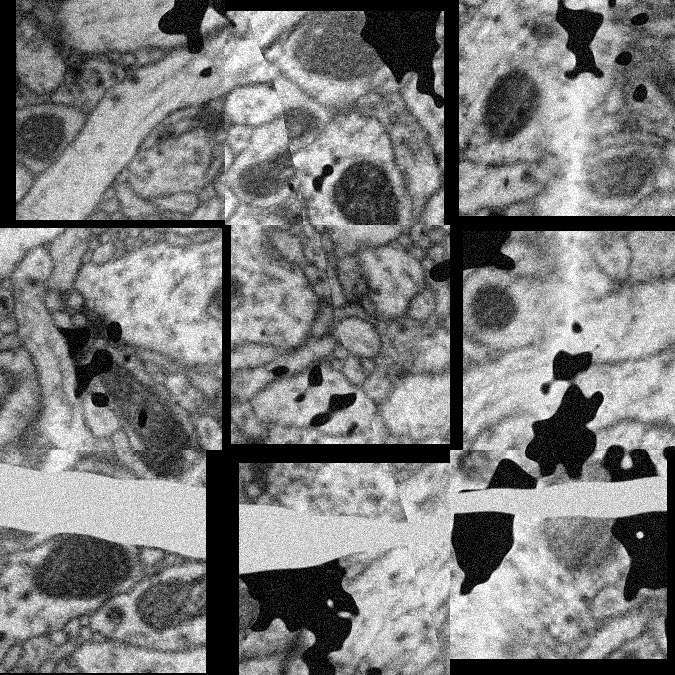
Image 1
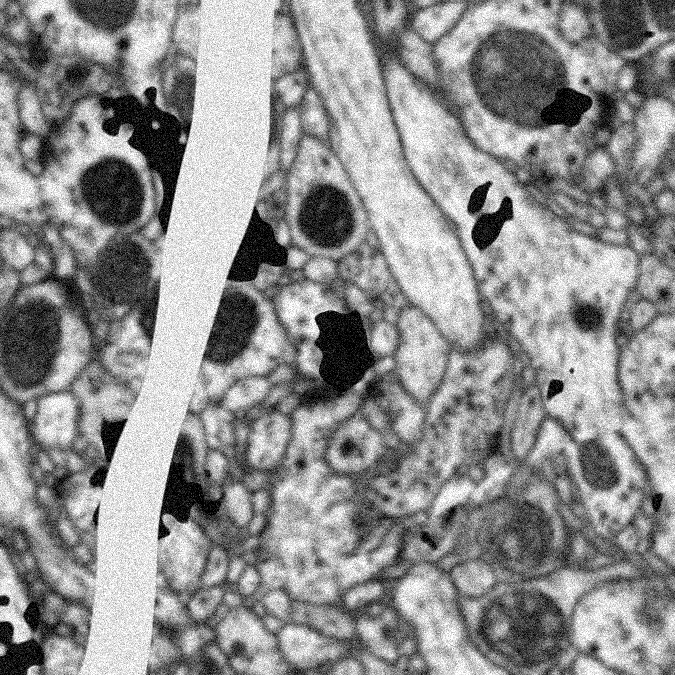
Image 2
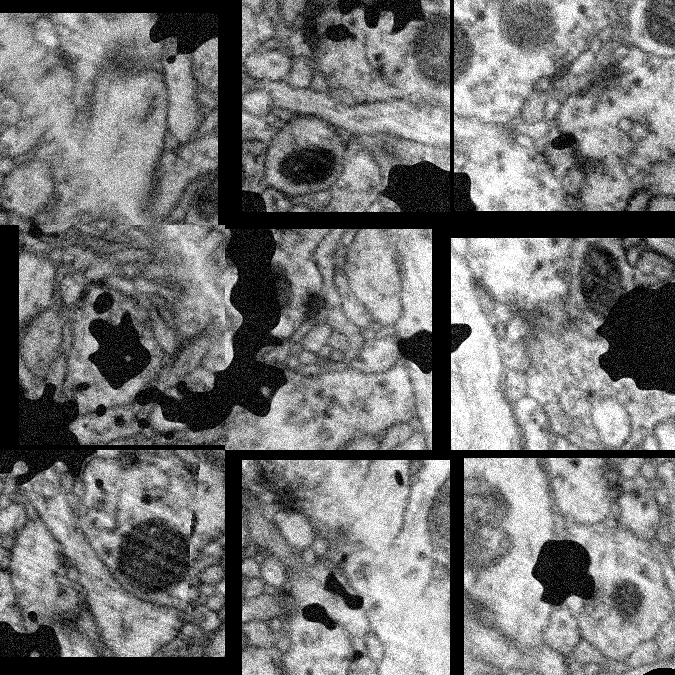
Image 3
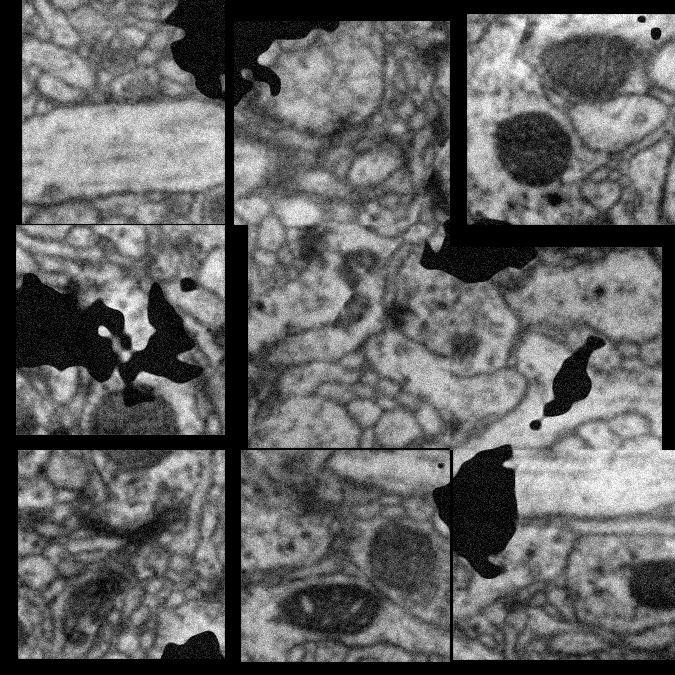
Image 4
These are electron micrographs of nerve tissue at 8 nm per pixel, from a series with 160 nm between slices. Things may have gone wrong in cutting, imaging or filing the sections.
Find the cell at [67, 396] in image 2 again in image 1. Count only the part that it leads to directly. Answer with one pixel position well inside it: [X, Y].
[254, 105]

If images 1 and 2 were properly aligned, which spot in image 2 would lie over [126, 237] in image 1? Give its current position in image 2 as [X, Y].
[241, 569]

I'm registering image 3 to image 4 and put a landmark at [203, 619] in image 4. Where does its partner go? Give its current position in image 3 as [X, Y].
[599, 123]

